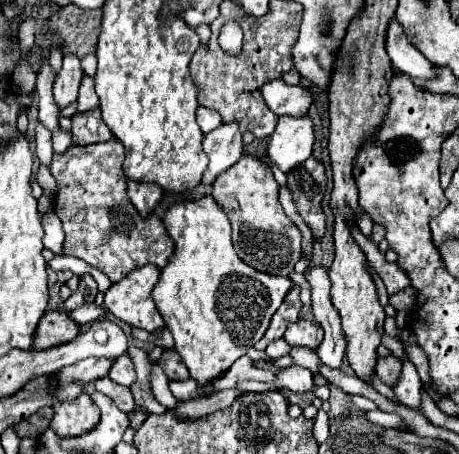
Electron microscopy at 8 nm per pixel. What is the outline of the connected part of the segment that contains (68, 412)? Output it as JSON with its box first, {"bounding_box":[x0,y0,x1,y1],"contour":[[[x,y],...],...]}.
{"bounding_box":[51,393,99,437],"contour":[[[87,393],[75,397],[75,401],[59,401],[53,405],[55,415],[51,419],[51,429],[61,437],[75,437],[93,429],[99,421],[99,407],[91,401]]]}

